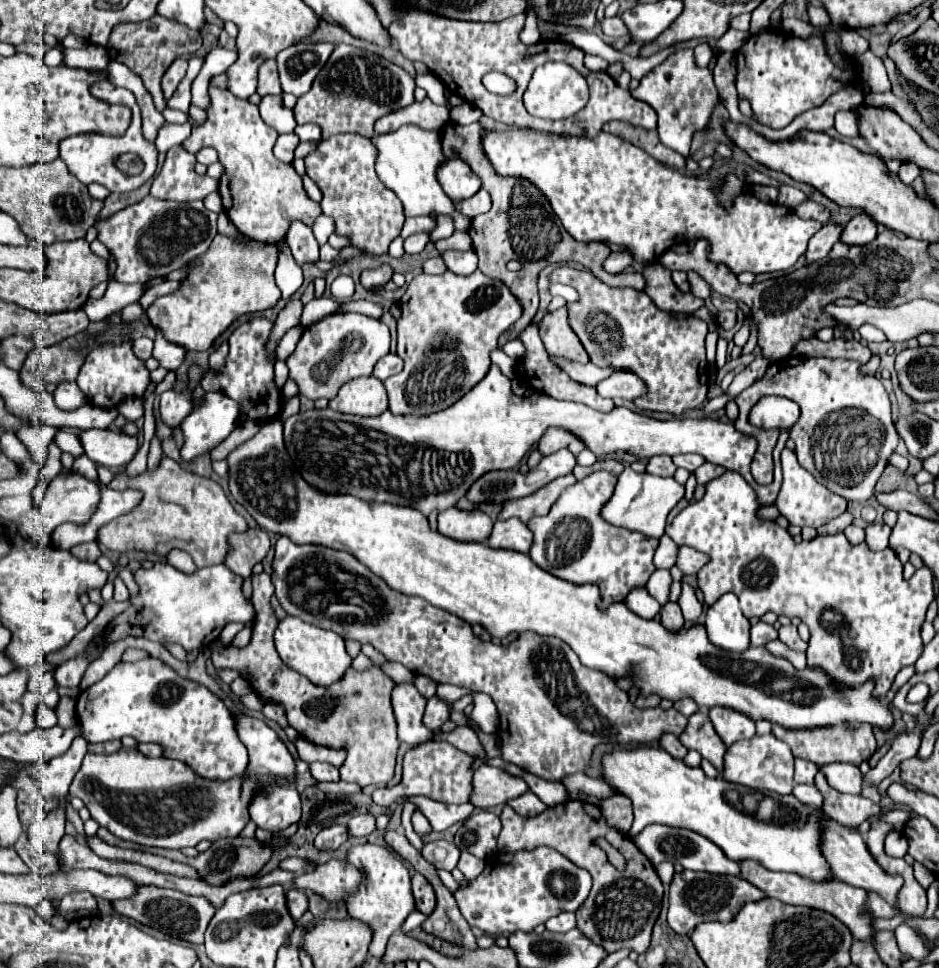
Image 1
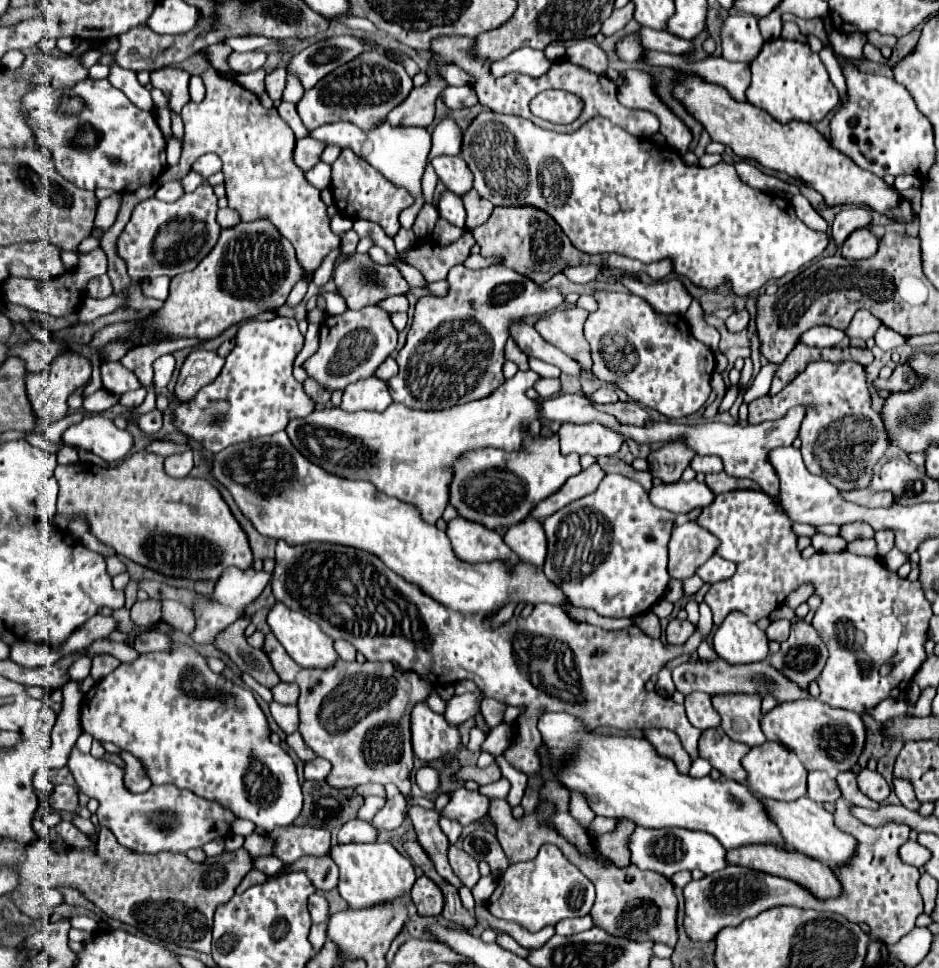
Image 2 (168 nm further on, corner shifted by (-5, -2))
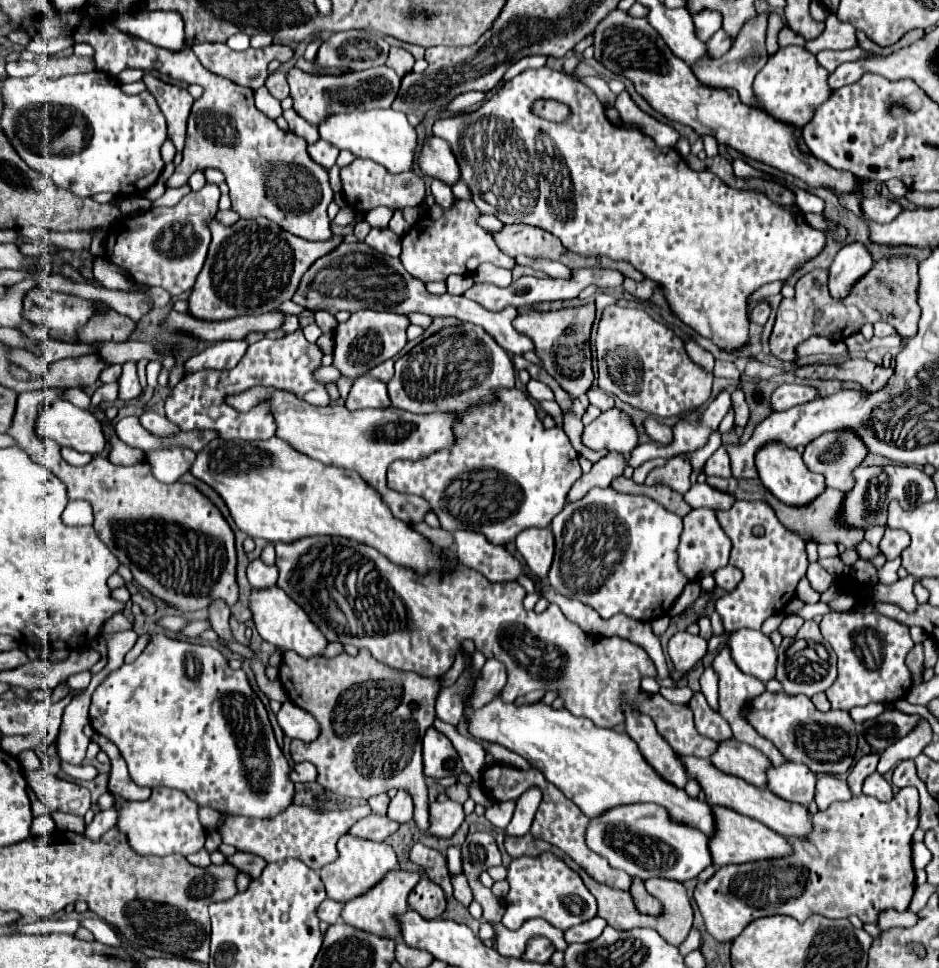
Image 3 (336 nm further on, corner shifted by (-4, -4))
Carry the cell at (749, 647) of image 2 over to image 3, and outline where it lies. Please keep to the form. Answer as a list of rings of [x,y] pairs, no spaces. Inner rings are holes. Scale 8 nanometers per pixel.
[[[740,628],[728,636],[728,650],[736,666],[762,680],[764,684],[776,674],[776,648],[768,636],[758,630]]]

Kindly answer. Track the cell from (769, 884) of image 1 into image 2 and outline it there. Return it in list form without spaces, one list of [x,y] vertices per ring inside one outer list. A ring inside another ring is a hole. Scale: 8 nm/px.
[[[749,844],[747,848],[735,848],[735,852],[727,852],[725,860],[727,864],[737,864],[737,866],[745,866],[745,868],[753,868],[753,870],[761,870],[767,874],[795,880],[801,886],[805,886],[811,894],[815,894],[817,898],[835,898],[841,894],[841,884],[831,872],[831,868],[827,868],[827,864],[819,864],[819,860],[811,860],[811,856],[797,852],[797,850],[775,848],[769,844]]]

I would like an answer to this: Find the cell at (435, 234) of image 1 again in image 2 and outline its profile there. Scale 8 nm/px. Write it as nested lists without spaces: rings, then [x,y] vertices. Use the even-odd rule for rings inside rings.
[[[445,190],[441,196],[439,196],[439,202],[437,202],[437,208],[439,208],[439,216],[445,218],[447,222],[463,228],[465,226],[465,208],[463,208],[463,200],[459,196],[455,196],[453,192]]]

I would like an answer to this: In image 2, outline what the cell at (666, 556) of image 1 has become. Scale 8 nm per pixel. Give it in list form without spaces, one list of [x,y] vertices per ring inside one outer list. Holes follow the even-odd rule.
[[[697,522],[677,524],[669,542],[669,576],[675,580],[695,576],[699,564],[707,562],[707,558],[715,554],[717,546],[719,538]]]

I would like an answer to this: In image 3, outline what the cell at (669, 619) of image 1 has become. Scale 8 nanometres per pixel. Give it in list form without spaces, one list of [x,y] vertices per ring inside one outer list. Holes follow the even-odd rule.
[[[676,632],[668,642],[668,656],[674,662],[672,678],[682,678],[706,654],[706,640],[688,632]]]

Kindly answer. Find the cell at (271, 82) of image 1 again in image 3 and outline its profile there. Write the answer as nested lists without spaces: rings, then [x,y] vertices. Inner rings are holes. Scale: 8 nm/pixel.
[[[274,72],[274,74],[270,74],[268,80],[266,80],[266,88],[268,88],[268,92],[270,92],[274,98],[278,98],[278,100],[284,100],[284,98],[290,94],[286,76],[284,76],[282,72]]]

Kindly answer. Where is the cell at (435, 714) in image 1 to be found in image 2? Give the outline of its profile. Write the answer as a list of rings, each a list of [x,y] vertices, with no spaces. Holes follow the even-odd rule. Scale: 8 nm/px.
[[[477,688],[475,692],[465,692],[461,696],[453,696],[451,702],[447,702],[445,720],[451,726],[459,726],[479,714],[479,704],[485,698],[485,694]]]

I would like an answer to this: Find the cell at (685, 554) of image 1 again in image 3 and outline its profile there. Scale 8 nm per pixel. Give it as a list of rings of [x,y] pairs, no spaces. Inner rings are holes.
[[[724,566],[724,568],[716,570],[712,576],[716,580],[716,586],[726,590],[726,592],[734,590],[734,586],[742,580],[742,572],[738,568],[734,568],[734,566]]]

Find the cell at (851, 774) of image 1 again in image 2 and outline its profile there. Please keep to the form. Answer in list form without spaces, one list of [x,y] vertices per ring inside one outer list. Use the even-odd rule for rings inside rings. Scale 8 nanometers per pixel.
[[[869,768],[861,770],[857,782],[859,782],[861,792],[867,794],[867,796],[869,796],[871,800],[875,800],[875,802],[883,802],[883,800],[889,796],[889,792],[891,792],[891,788],[889,788],[889,784],[885,782],[885,778],[883,778],[879,772],[869,770]]]

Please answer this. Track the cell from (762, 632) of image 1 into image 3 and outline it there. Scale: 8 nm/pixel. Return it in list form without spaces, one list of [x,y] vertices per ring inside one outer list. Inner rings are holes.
[[[786,616],[784,620],[782,620],[782,624],[778,626],[778,632],[782,634],[782,638],[792,638],[796,632],[798,632],[798,628],[802,626],[802,618],[798,618],[798,616]]]

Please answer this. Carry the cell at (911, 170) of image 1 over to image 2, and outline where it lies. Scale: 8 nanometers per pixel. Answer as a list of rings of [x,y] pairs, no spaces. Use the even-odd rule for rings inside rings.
[[[897,176],[895,184],[893,184],[893,188],[897,192],[903,192],[907,188],[919,188],[919,186],[921,186],[921,180],[917,176]]]

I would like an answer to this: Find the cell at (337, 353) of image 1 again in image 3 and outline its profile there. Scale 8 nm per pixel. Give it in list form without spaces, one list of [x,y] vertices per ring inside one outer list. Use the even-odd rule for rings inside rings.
[[[358,310],[346,322],[338,324],[334,330],[334,360],[332,366],[340,370],[344,378],[356,378],[370,372],[382,360],[394,358],[406,346],[408,318],[390,312]]]

